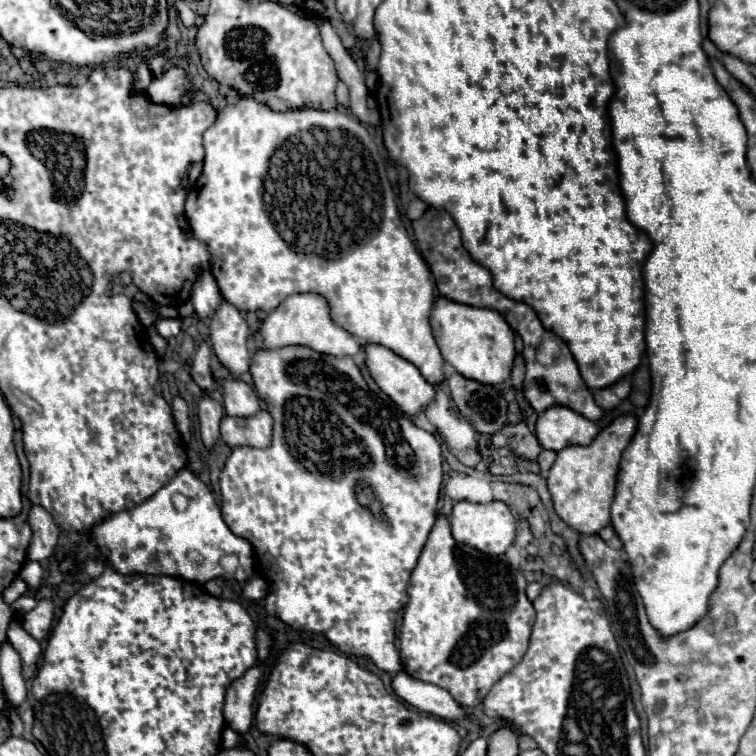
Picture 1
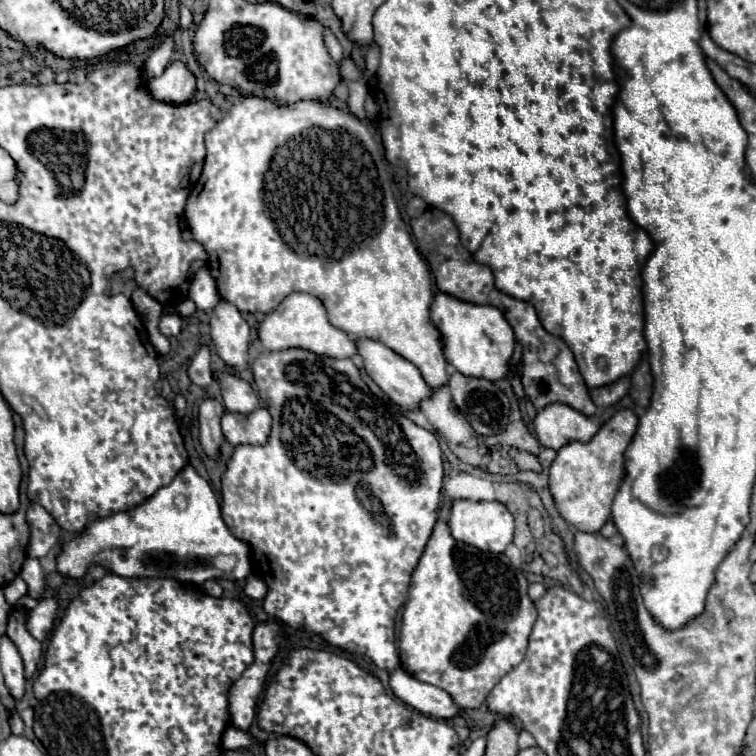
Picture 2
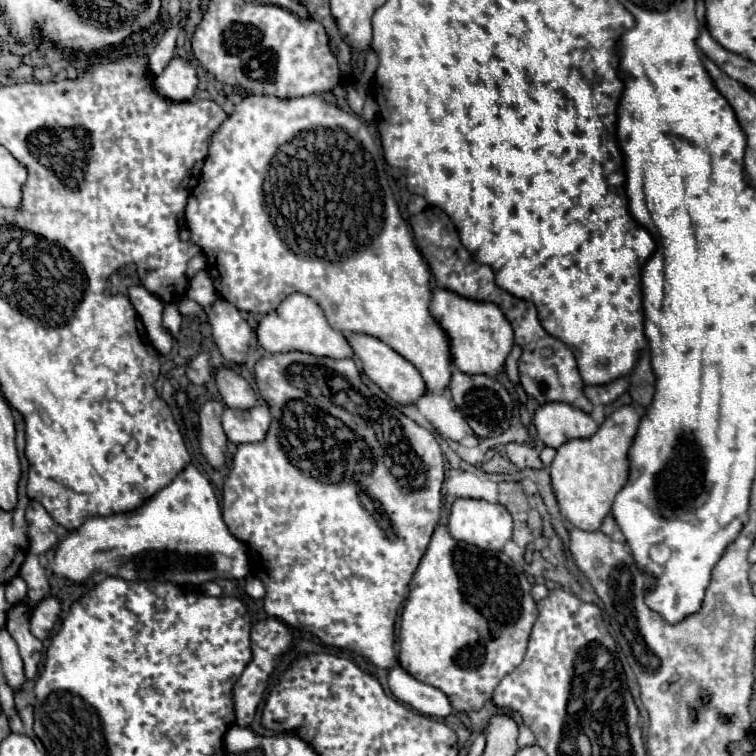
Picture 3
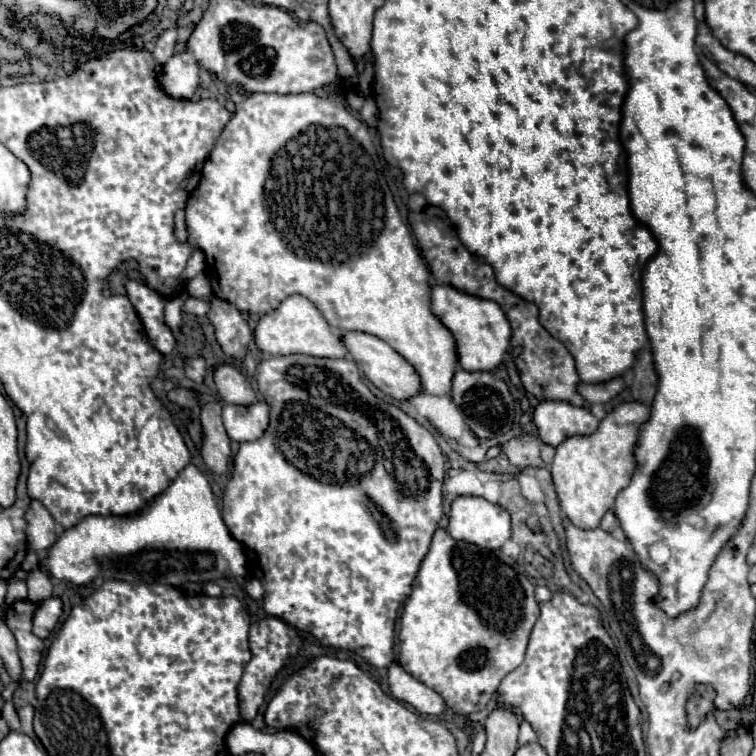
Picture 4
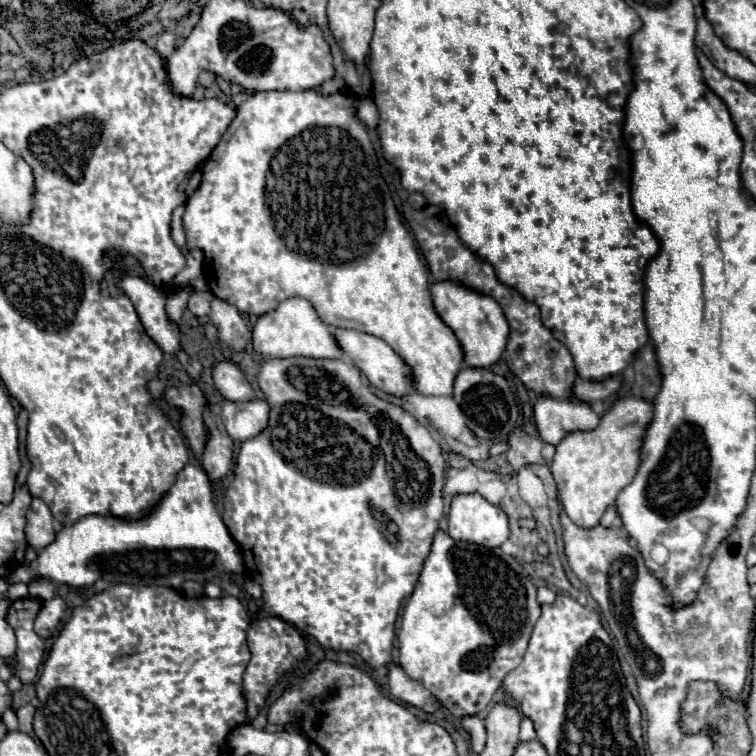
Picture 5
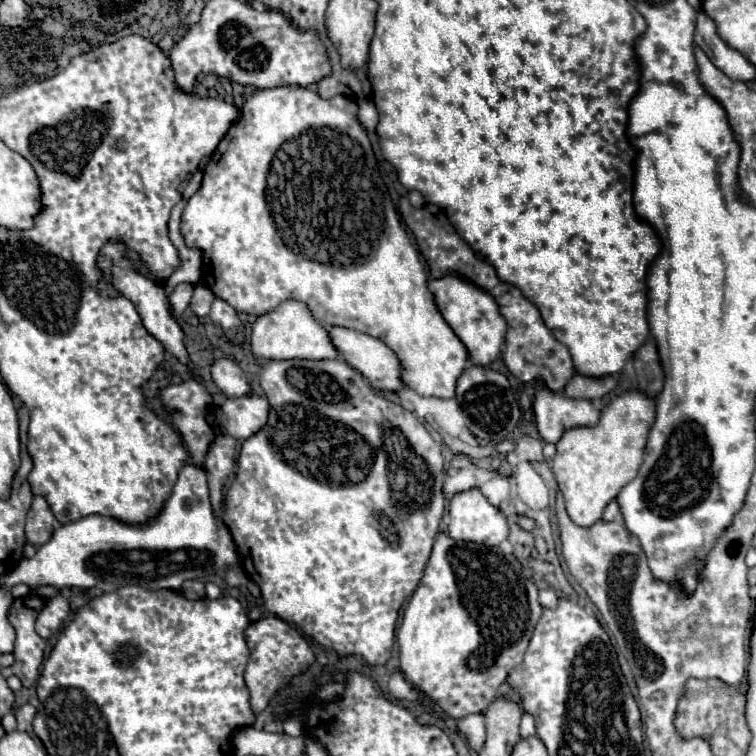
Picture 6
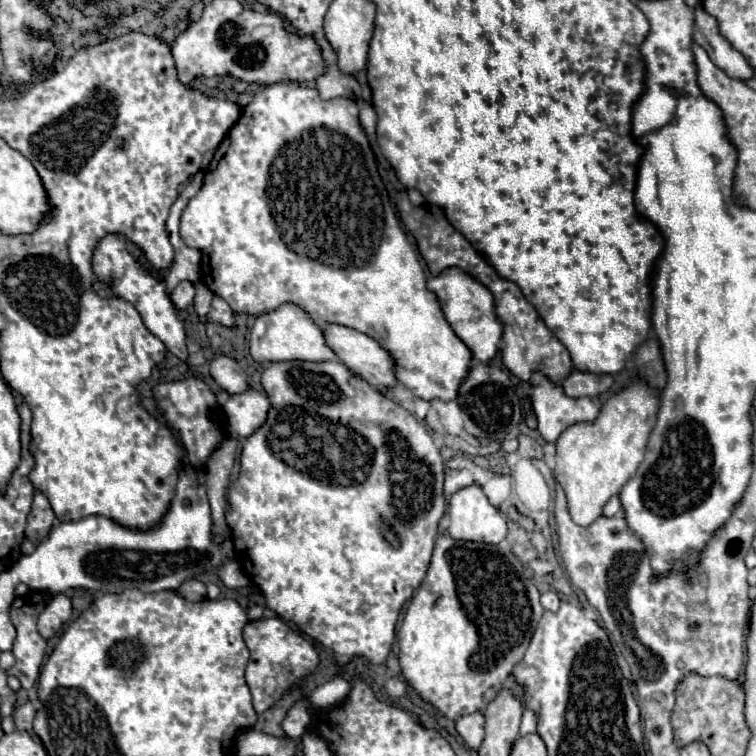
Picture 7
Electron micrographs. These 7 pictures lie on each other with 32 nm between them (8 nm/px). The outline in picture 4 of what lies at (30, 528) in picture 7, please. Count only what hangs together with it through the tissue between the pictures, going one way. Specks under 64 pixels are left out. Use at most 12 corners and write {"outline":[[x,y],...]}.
{"outline":[[40,500],[26,512],[28,546],[48,550],[56,542],[56,522]]}

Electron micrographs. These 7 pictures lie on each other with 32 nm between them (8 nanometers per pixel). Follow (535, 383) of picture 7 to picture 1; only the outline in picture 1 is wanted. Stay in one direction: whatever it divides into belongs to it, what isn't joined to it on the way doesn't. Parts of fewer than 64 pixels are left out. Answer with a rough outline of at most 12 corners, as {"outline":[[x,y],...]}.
{"outline":[[568,406],[536,420],[544,450],[590,444],[598,424]]}

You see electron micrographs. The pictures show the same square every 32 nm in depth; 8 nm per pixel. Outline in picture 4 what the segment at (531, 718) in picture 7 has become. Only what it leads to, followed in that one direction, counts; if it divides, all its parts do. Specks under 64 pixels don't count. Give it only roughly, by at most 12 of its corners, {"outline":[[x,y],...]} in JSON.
{"outline":[[522,720],[518,744],[536,742],[536,732]]}

